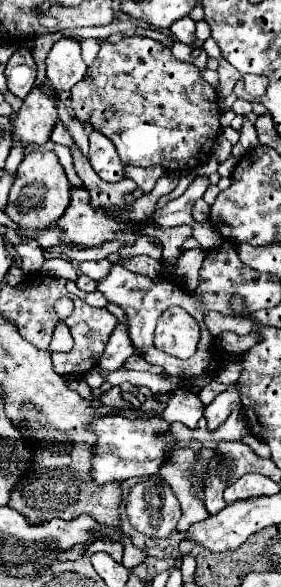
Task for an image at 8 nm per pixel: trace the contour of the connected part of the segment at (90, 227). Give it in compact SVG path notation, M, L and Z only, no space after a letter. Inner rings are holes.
M75 188L71 192L71 204L57 222L59 228L65 230L63 240L67 244L75 246L99 246L107 240L121 240L125 244L133 244L137 238L137 232L133 232L127 222L119 224L115 218L111 218L109 210L95 210L89 204L89 194L85 188ZM117 230L123 230L125 234L117 236Z

